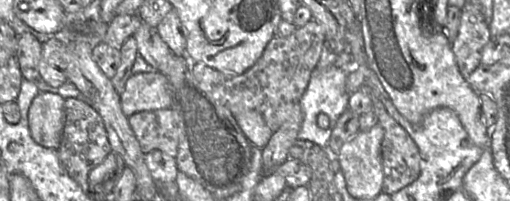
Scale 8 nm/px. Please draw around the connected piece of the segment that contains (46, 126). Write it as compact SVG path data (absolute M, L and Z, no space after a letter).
M39 92L28 112L28 125L34 141L46 148L57 149L65 124L65 99L52 92Z

